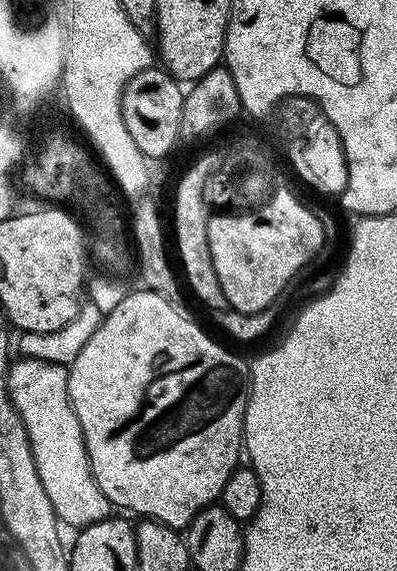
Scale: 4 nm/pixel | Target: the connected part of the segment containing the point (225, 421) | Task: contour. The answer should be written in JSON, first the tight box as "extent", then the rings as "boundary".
{"extent":[66,289,250,529],"boundary":[[[147,289],[139,290],[131,290],[111,312],[104,315],[99,328],[88,338],[88,343],[80,350],[74,362],[69,364],[66,388],[70,394],[72,409],[80,421],[92,477],[100,493],[104,493],[106,500],[115,508],[123,507],[126,511],[135,511],[138,517],[155,519],[169,527],[184,529],[193,521],[198,511],[221,500],[224,484],[228,482],[228,477],[232,477],[232,473],[239,467],[243,458],[242,426],[246,416],[246,402],[250,400],[248,363],[240,356],[233,355],[228,348],[221,347],[200,324],[193,323],[185,315],[186,311],[183,308],[173,308],[161,293]]]}

